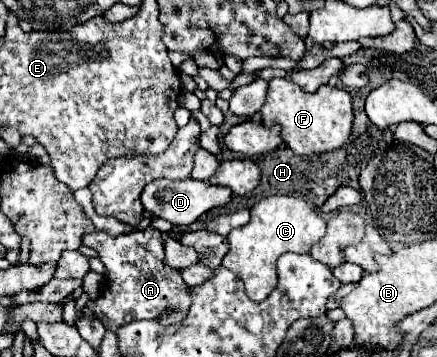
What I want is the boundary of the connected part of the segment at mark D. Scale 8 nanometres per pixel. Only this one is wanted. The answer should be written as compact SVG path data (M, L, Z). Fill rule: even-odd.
M160 178L160 180L146 184L146 188L142 192L142 206L150 214L168 220L174 226L188 226L194 220L198 220L204 212L230 202L230 196L232 196L232 192L228 188L212 186L210 182L200 182L200 180L194 180L194 178L186 178L186 180Z

